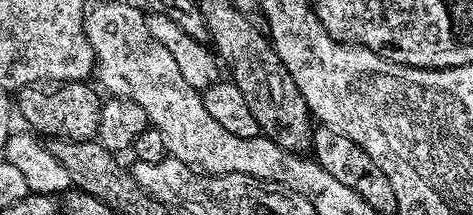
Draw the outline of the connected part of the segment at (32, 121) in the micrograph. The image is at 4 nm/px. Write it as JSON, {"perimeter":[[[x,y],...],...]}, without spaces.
{"perimeter":[[[89,81],[63,82],[49,94],[49,89],[31,84],[17,91],[16,114],[27,122],[29,129],[47,139],[63,138],[73,142],[88,142],[98,137],[103,99],[98,99],[99,91],[90,87]]]}

